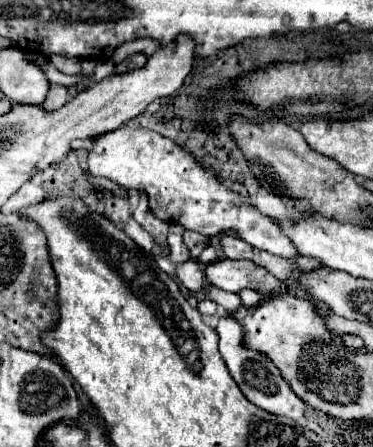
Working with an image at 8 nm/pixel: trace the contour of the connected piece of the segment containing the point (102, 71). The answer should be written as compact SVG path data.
M111 61L98 63L94 69L93 78L95 82L115 73L115 64Z

